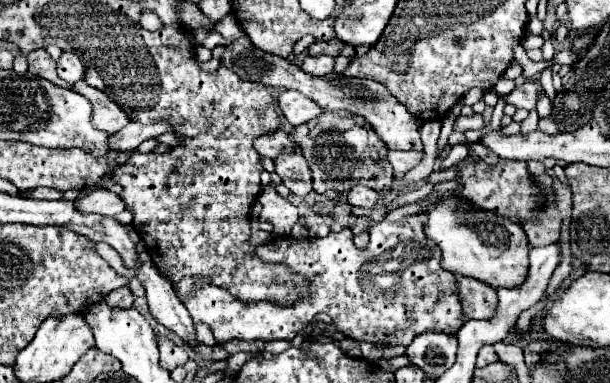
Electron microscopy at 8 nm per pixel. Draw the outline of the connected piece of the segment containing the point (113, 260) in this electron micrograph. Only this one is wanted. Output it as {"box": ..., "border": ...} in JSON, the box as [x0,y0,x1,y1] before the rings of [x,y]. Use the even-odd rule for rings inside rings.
{"box":[95,242,135,279],"border":[[[97,242],[95,243],[95,249],[119,275],[125,276],[128,279],[135,278],[134,272],[124,268],[119,254],[108,244],[104,242]]]}

